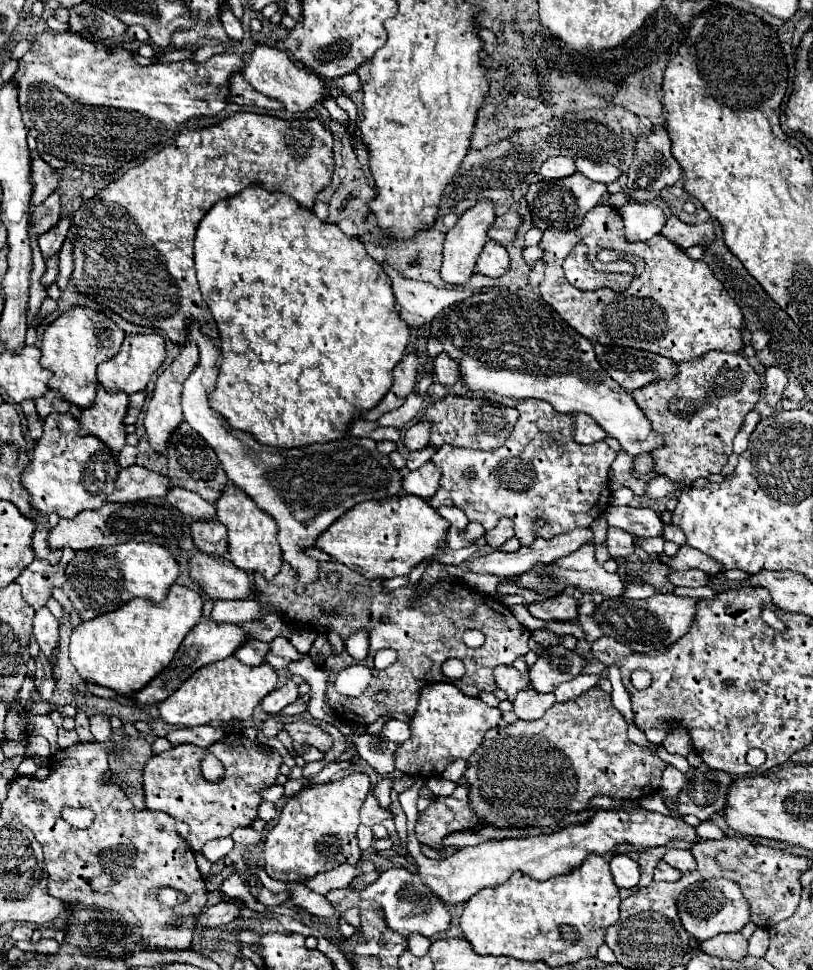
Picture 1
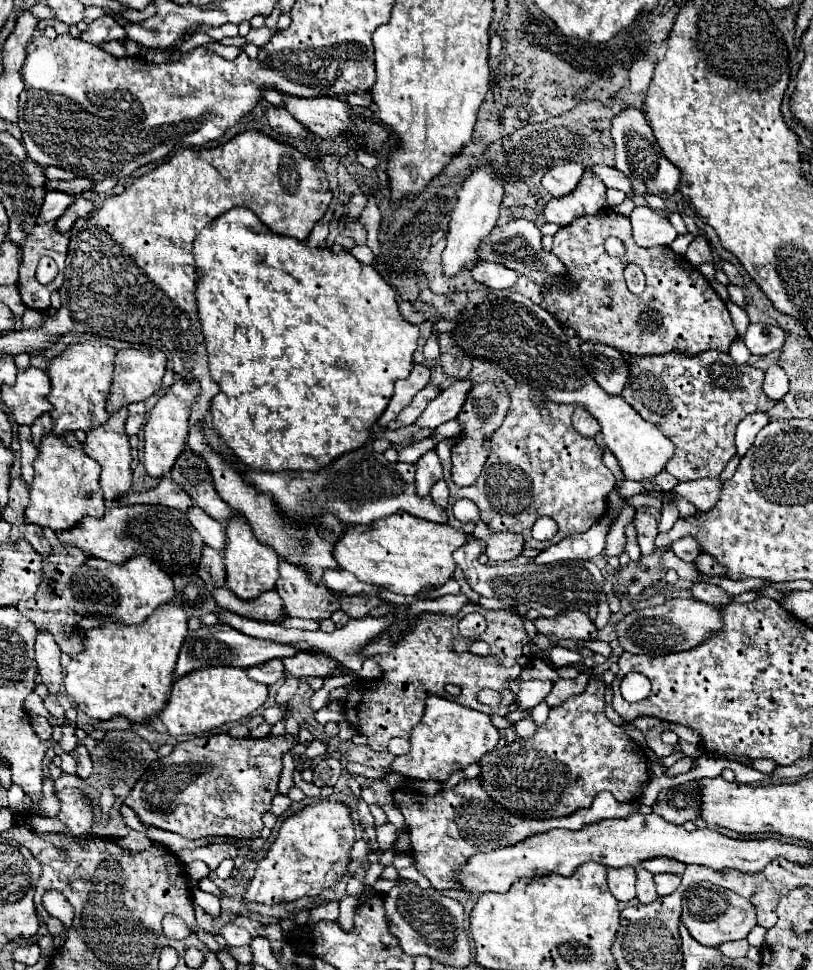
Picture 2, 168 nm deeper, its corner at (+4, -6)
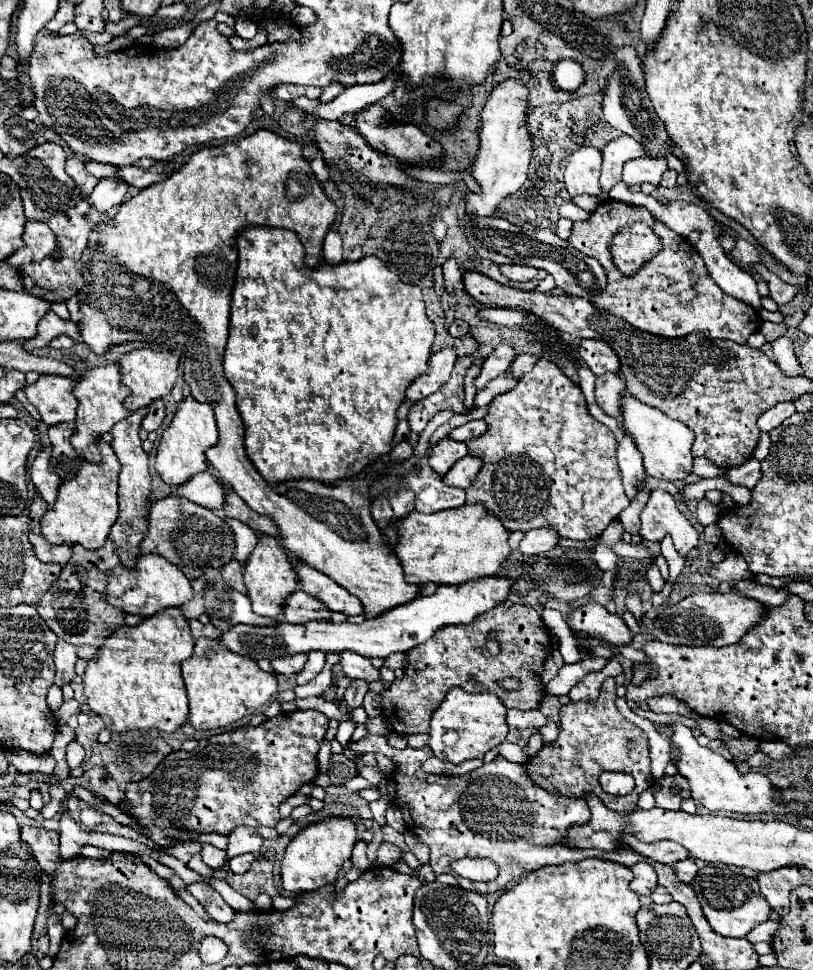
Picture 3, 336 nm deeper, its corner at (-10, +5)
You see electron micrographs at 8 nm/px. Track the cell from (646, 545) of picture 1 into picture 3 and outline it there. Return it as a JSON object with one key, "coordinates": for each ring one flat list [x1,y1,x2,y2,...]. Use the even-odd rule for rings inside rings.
{"coordinates":[[729,551,725,561,717,563,709,575,717,577,719,581,755,581,755,575,747,569,747,563,743,557,739,557,737,551]]}

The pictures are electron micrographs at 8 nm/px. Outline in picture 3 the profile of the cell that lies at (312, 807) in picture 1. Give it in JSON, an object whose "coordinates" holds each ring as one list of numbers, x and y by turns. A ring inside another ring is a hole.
{"coordinates":[[329,817,317,825,305,827,287,847,285,859,281,863,281,879,283,887,289,893,305,893,305,891,317,891,327,883,333,883,337,879,339,869,347,859,351,859,353,845,357,841,357,829,351,819,339,819]]}

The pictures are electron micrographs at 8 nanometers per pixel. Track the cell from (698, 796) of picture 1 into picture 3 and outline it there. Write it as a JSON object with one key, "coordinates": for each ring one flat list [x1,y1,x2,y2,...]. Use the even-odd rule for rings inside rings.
{"coordinates":[[663,777,659,785,653,789,655,807,677,811,681,807,681,801,689,797,689,783,685,777]]}

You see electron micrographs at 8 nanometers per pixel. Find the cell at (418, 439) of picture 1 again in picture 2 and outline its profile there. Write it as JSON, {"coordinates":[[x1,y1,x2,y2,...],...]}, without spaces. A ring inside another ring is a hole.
{"coordinates":[[457,380,453,382,449,388,445,388,433,402,429,402,429,406,425,408,425,412,417,418,417,426,419,428,429,428,429,430,435,430,439,424,443,422,449,422,453,420,463,402,465,402,465,396,471,388,471,382,467,380]]}

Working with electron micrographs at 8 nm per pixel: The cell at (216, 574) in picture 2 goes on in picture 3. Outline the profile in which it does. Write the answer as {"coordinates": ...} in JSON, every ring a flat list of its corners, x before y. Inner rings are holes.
{"coordinates":[[229,561,223,569,221,569,221,575,223,575,223,579,225,579,225,583,229,585,229,587,233,587,233,589,237,589,237,591,241,591,241,593,245,593,247,589,245,589,245,585,243,585,243,567,241,567,241,563,239,561]]}

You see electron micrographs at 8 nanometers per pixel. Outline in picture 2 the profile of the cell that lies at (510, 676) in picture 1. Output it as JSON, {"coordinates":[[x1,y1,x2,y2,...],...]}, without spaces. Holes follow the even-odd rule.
{"coordinates":[[517,680,519,692,517,698,521,702,521,708,535,708,551,690,551,680]]}

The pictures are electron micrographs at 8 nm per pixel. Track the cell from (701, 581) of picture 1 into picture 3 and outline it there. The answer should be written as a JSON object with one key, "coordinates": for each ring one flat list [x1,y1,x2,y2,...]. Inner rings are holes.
{"coordinates":[[737,581,735,583,735,589,751,599,757,599,769,607,777,607,777,605,783,605,783,601,787,601,789,593,785,589,775,589,775,587,767,587,767,585,753,585,749,581]]}

